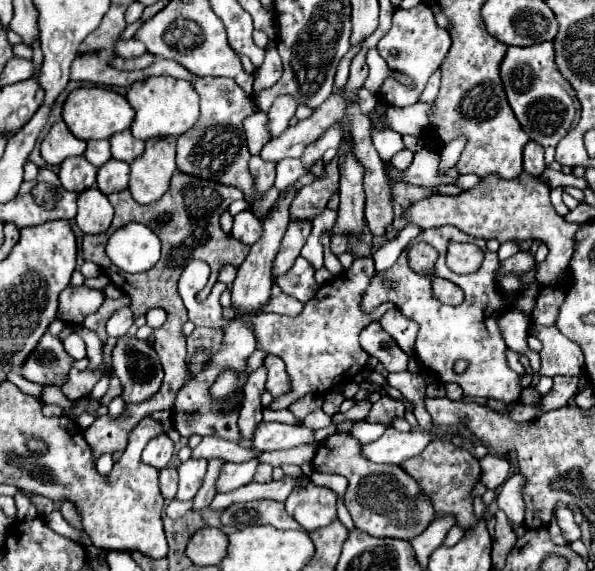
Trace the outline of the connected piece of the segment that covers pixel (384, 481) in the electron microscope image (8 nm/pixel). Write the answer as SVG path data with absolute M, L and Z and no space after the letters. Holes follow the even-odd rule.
M333 434L321 444L315 458L329 458L329 474L341 474L347 478L345 506L359 530L377 538L401 538L411 540L421 534L429 522L435 520L433 504L421 496L417 482L407 476L399 466L373 464L359 454L359 442L351 434ZM361 482L361 498L359 498Z

